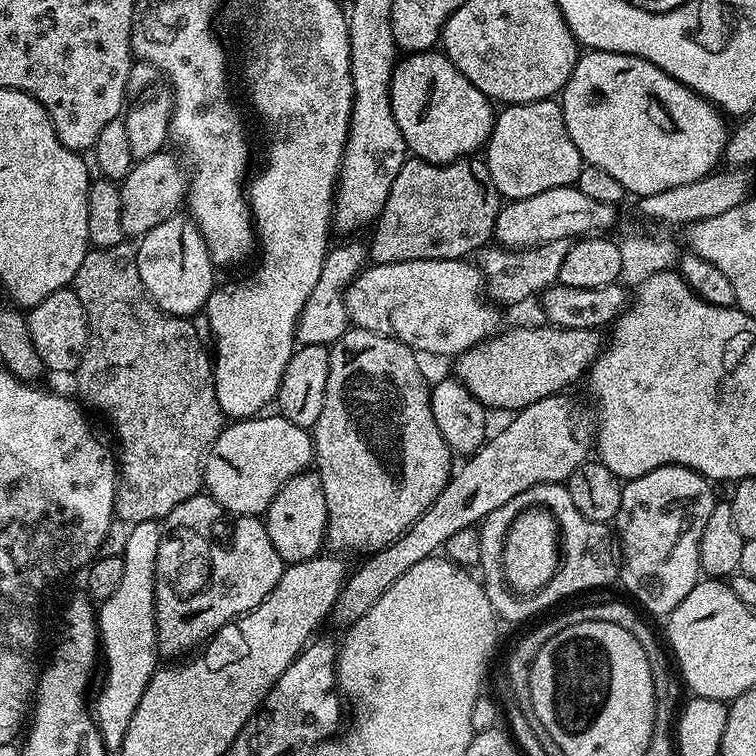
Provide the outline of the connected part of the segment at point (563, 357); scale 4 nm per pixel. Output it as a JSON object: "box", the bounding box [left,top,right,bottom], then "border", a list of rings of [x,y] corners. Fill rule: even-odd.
{"box":[455,327,602,410],"border":[[[505,327],[499,334],[455,357],[455,379],[462,381],[466,390],[470,390],[470,394],[474,394],[474,398],[488,410],[519,410],[547,396],[563,393],[575,380],[583,381],[602,351],[601,333],[595,328],[543,327]]]}

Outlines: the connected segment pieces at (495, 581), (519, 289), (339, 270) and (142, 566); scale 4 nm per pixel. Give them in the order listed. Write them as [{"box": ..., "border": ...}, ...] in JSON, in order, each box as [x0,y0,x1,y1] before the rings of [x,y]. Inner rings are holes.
[{"box":[478,483,622,624],"border":[[[567,483],[539,484],[530,486],[530,490],[522,490],[518,498],[510,498],[498,510],[490,510],[486,518],[478,525],[480,531],[480,572],[479,579],[486,590],[486,598],[490,598],[490,606],[501,621],[509,620],[512,624],[520,624],[531,616],[547,610],[551,604],[564,600],[567,596],[576,596],[579,592],[588,592],[591,588],[604,588],[607,584],[616,584],[620,578],[622,557],[620,545],[613,529],[608,524],[594,522],[574,506],[574,498],[570,498]],[[530,508],[540,508],[549,512],[556,520],[559,535],[568,539],[568,553],[563,553],[559,567],[553,578],[543,589],[532,595],[519,595],[509,587],[503,570],[503,548],[508,531],[513,522]]]},{"box":[478,240,572,305],"border":[[[555,240],[539,244],[536,248],[485,247],[479,253],[478,267],[484,277],[487,295],[501,305],[520,304],[531,296],[539,297],[559,281],[562,261],[566,254],[570,254],[572,245],[572,240]]]},{"box":[296,240,369,346],"border":[[[352,240],[349,244],[340,244],[329,247],[324,259],[324,269],[318,278],[318,286],[306,298],[306,306],[302,306],[302,314],[296,323],[296,338],[300,344],[322,344],[330,346],[342,334],[348,331],[350,321],[344,293],[349,284],[360,275],[362,269],[369,263],[368,249],[362,243]]]},{"box":[94,520,162,750],"border":[[[155,520],[142,522],[132,526],[130,538],[127,539],[123,553],[124,571],[122,582],[111,598],[106,598],[98,608],[98,631],[100,648],[102,649],[102,672],[104,681],[100,684],[100,693],[94,696],[94,719],[98,730],[104,736],[104,747],[108,750],[119,750],[126,738],[126,726],[130,726],[130,718],[134,718],[134,710],[138,710],[138,702],[142,702],[142,694],[146,694],[146,686],[158,667],[156,651],[156,559],[162,528]]]}]

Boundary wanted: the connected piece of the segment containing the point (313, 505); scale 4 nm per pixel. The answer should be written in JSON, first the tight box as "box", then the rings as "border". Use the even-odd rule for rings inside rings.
{"box":[262,470,328,565],"border":[[[309,470],[290,478],[284,483],[282,490],[276,492],[276,497],[270,502],[268,511],[264,513],[262,519],[270,534],[270,542],[274,542],[274,550],[278,550],[285,565],[306,562],[321,555],[326,544],[328,515],[326,494],[322,490],[319,475]]]}

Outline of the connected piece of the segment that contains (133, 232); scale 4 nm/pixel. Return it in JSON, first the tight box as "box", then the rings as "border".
{"box":[120,150,186,237],"border":[[[161,150],[150,158],[133,163],[126,179],[120,184],[122,198],[122,230],[125,237],[145,236],[154,226],[166,222],[181,211],[186,200],[186,176],[180,173],[180,164],[168,153]]]}

